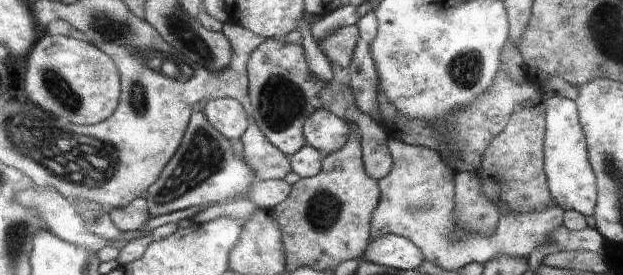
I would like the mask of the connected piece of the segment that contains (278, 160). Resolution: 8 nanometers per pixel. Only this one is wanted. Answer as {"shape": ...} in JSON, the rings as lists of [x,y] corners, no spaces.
{"shape":[[[250,125],[241,136],[244,145],[242,158],[255,170],[257,180],[283,179],[291,172],[291,160],[278,150],[262,131]]]}

